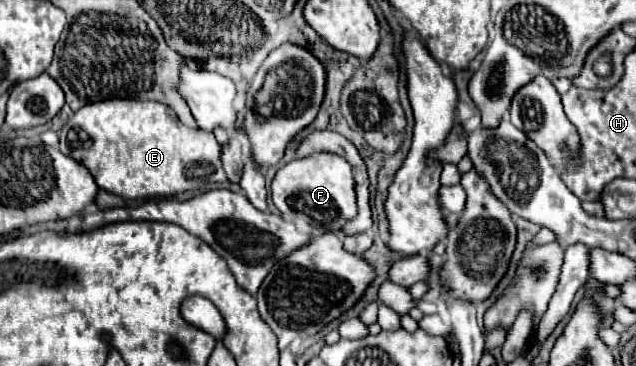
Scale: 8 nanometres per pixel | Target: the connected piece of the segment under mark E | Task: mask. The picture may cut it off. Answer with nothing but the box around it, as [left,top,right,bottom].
[60,100,224,200]

